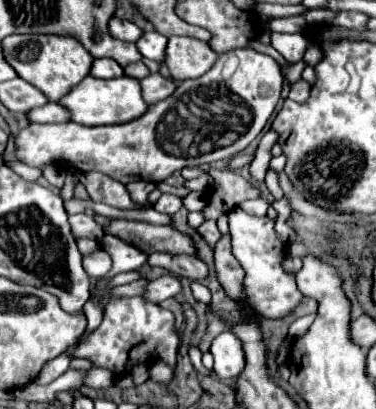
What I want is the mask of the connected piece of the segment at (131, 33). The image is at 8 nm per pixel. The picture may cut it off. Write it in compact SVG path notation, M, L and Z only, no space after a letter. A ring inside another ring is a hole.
M113 17L109 21L109 31L113 37L117 37L121 41L137 41L143 35L143 29L139 29L135 23L123 21L119 17Z

